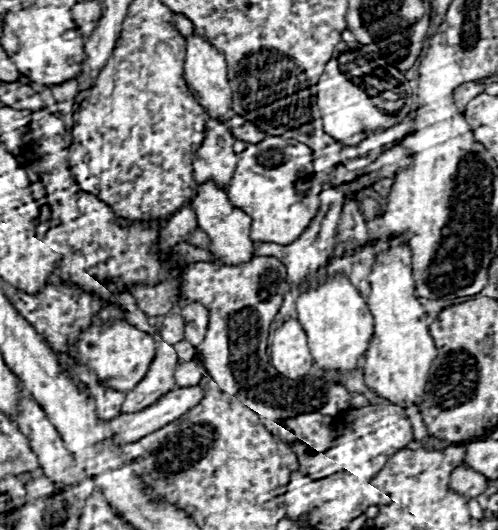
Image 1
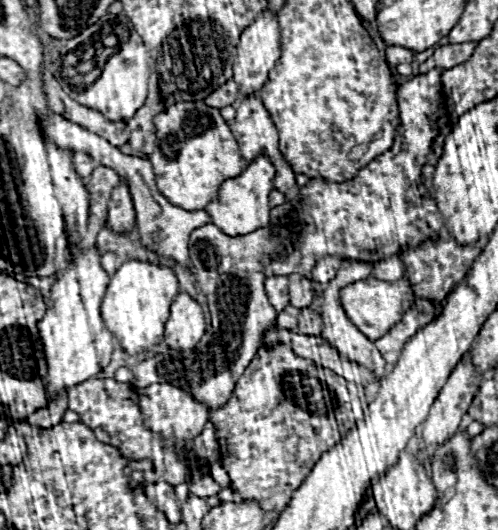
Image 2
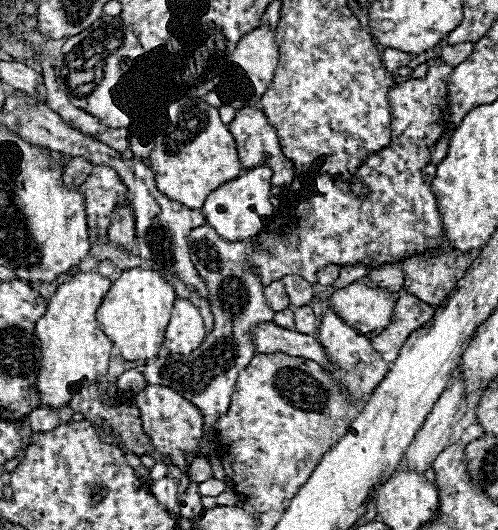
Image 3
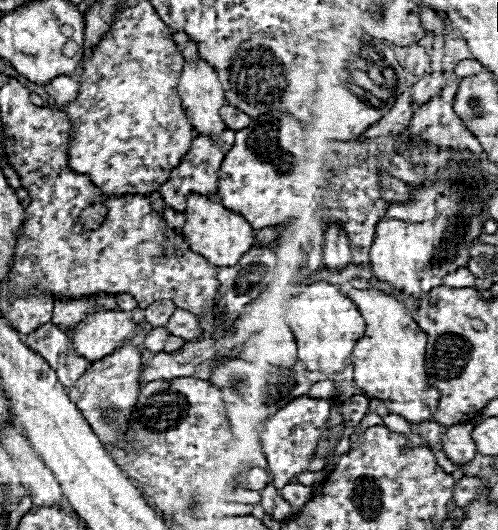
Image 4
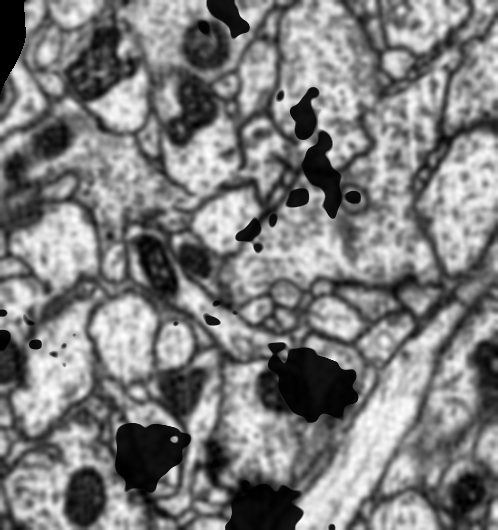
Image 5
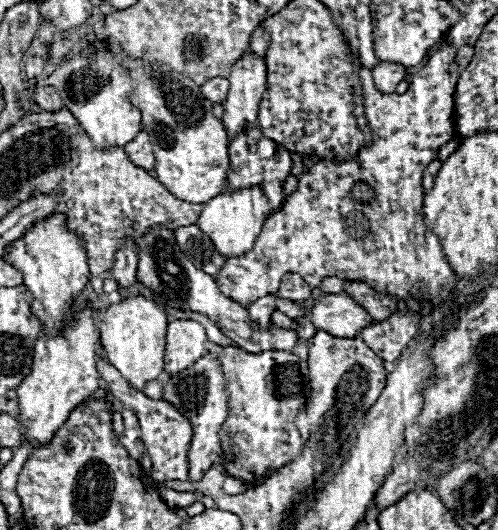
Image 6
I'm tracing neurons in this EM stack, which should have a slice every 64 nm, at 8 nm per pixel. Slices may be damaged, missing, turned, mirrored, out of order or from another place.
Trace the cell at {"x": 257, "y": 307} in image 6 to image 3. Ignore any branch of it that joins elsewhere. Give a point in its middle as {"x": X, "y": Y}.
{"x": 276, "y": 298}

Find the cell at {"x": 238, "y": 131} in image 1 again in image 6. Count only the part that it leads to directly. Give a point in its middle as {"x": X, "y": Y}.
{"x": 215, "y": 90}

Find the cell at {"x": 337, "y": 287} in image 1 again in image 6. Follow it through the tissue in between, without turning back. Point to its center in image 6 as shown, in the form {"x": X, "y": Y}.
{"x": 131, "y": 330}

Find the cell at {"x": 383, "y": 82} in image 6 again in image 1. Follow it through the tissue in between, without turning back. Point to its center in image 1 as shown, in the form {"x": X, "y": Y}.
{"x": 64, "y": 92}

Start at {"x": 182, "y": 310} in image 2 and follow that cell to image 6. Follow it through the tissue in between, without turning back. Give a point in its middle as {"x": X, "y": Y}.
{"x": 185, "y": 339}

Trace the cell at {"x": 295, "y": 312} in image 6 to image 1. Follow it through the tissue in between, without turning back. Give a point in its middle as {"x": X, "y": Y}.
{"x": 189, "y": 374}

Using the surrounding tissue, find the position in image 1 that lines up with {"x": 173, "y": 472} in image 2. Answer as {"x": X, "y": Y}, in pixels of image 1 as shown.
{"x": 332, "y": 518}

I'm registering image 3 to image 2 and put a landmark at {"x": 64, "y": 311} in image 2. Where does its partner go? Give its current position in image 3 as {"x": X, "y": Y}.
{"x": 64, "y": 311}

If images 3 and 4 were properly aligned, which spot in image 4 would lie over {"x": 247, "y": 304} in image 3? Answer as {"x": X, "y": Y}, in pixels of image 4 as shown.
{"x": 209, "y": 327}

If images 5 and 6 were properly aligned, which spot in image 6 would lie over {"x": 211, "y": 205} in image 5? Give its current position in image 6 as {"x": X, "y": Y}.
{"x": 221, "y": 199}

